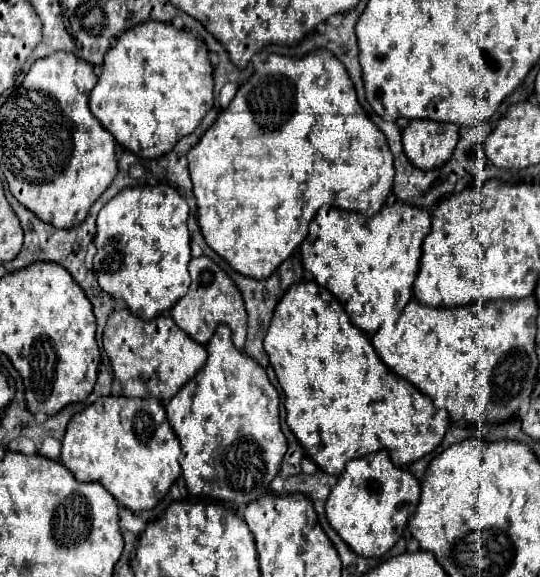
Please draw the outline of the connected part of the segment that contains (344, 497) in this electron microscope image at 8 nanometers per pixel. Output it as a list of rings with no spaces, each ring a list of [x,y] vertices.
[[[376,451],[348,463],[326,501],[326,517],[332,529],[356,555],[382,557],[402,537],[402,531],[420,499],[420,485],[412,473],[392,465],[390,455]]]

